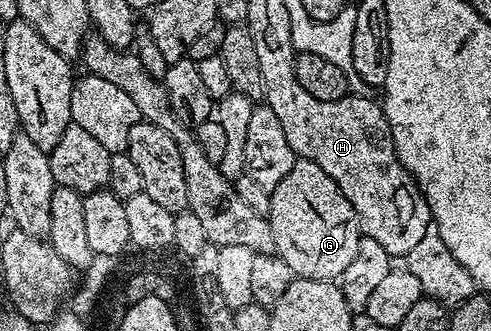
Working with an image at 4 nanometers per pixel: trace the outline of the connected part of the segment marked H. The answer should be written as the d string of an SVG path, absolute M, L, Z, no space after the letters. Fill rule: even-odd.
M261 47L258 51L258 64L264 84L263 100L270 111L278 115L278 123L282 123L282 132L286 134L286 143L290 143L297 158L316 163L340 188L342 195L350 199L363 236L375 239L379 245L386 247L392 257L407 257L433 224L432 212L422 194L409 184L408 174L396 160L396 148L392 143L392 132L384 117L383 108L377 102L375 105L368 95L349 95L339 103L314 99L314 95L310 95L310 91L306 91L302 88L302 83L296 81L292 66L294 53L291 48L288 49Z

